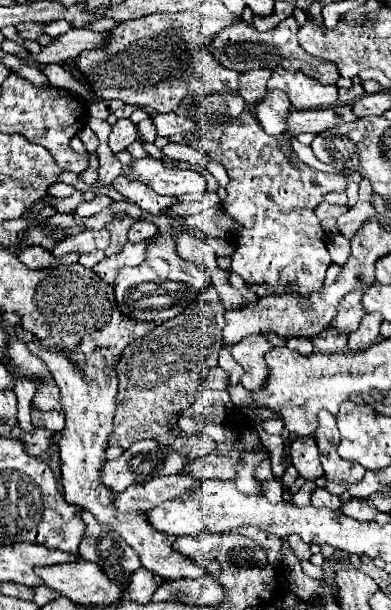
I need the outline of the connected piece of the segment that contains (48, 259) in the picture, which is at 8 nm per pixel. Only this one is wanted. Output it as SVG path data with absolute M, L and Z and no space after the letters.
M30 246L30 248L24 248L18 254L18 260L24 266L28 266L30 270L40 270L40 268L56 266L56 264L72 264L72 262L78 262L78 254L68 254L68 256L56 258L50 250L42 248L42 246Z

